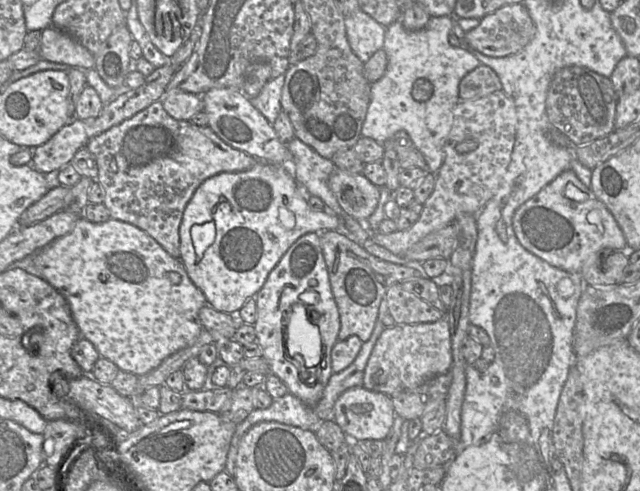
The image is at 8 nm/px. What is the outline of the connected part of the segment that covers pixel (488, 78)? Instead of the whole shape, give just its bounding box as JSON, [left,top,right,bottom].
[459,64,502,100]

